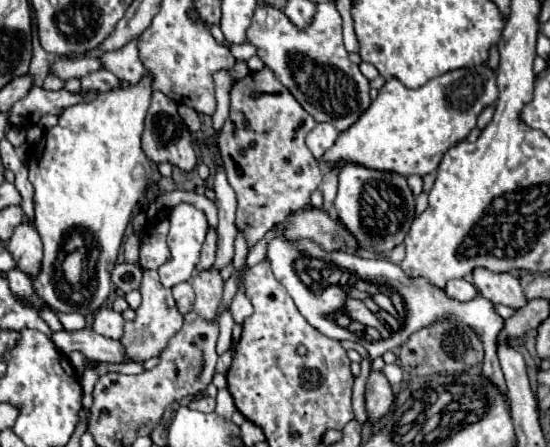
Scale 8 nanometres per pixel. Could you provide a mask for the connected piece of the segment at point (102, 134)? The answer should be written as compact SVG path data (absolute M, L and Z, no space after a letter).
M147 73L145 77L141 77L141 81L137 85L131 85L127 81L121 81L121 85L117 89L111 89L111 91L101 91L97 93L95 99L87 101L87 103L77 103L77 105L71 105L67 107L61 115L59 115L59 121L55 127L47 129L43 139L33 147L33 153L31 153L31 161L29 161L29 181L33 183L35 187L35 197L33 197L33 205L35 205L35 225L37 225L37 231L41 235L41 241L43 241L43 267L41 267L41 275L37 275L37 279L33 279L33 287L37 291L37 295L41 295L45 299L45 303L53 309L53 311L75 311L75 313L81 313L85 317L89 317L93 311L97 311L97 307L101 307L109 293L111 293L111 271L115 267L115 259L117 259L117 253L119 253L119 247L121 247L121 241L123 241L123 235L125 235L125 229L133 217L133 209L137 207L139 199L143 197L145 189L148 187L147 168L151 167L150 163L147 163L149 159L145 157L143 149L141 149L141 135L143 135L143 125L145 125L145 115L147 115L147 109L149 109L149 103L151 103L151 83L153 83L153 75Z

